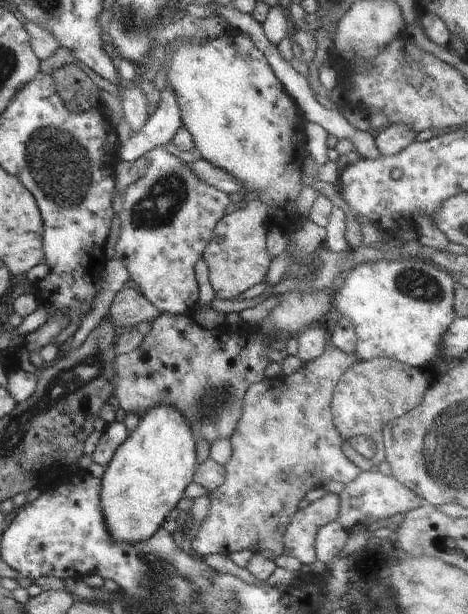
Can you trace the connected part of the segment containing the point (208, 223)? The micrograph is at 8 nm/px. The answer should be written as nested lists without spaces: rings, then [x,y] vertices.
[[[171,146],[154,147],[145,156],[148,158],[145,174],[130,184],[124,193],[120,234],[114,246],[114,258],[124,263],[129,272],[130,284],[137,286],[154,308],[161,313],[192,315],[198,308],[199,298],[194,264],[203,256],[214,228],[226,214],[229,194],[200,180],[189,168],[186,157]]]

